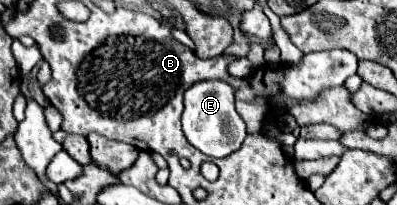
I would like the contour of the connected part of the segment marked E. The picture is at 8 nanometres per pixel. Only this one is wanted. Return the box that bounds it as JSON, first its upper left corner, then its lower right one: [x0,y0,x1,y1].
[183,80,245,158]

